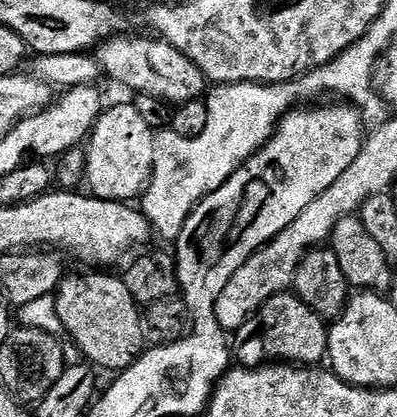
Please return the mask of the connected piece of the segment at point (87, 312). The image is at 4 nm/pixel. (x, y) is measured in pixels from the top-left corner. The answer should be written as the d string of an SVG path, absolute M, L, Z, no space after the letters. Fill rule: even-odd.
M108 271L85 273L85 277L65 276L54 294L64 333L72 336L73 343L97 370L129 369L146 349L141 306L119 276L111 277Z

